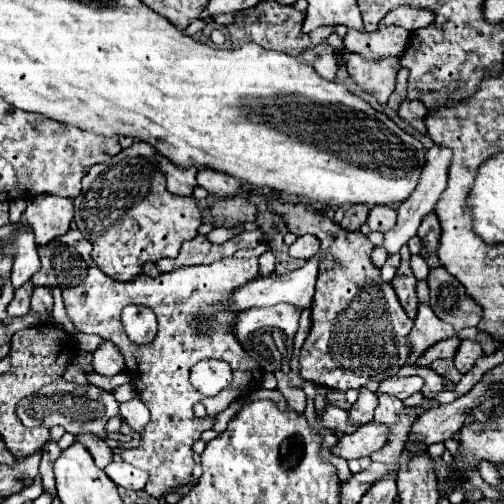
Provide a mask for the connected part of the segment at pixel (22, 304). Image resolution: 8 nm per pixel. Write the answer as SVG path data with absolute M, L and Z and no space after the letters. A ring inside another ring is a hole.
M27 281L19 289L15 289L13 301L7 307L7 313L11 317L19 317L19 315L27 315L29 313L29 297L31 297L31 291L33 291L33 283L31 281Z

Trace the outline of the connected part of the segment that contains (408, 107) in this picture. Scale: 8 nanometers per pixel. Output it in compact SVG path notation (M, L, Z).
M403 99L399 103L399 115L409 121L417 131L425 133L425 125L423 125L423 119L427 115L427 107L421 103L421 101L407 101Z

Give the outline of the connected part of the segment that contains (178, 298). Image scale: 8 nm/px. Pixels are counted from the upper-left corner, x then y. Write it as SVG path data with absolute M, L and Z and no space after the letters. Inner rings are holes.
M227 257L207 267L183 267L171 273L161 273L159 277L141 273L133 281L115 281L97 267L89 267L83 283L63 287L63 303L69 319L81 333L97 333L119 347L131 383L137 389L137 397L143 399L151 411L151 421L141 435L139 447L125 449L121 457L123 461L149 473L145 491L153 497L161 497L171 487L189 483L195 465L191 445L199 441L203 431L211 429L215 415L227 409L231 401L241 399L261 387L263 371L259 363L247 355L235 333L231 333L231 321L235 321L239 313L223 309L223 301L231 297L233 289L239 289L257 277L261 277L257 257ZM131 303L147 305L157 315L159 331L151 345L135 345L123 331L119 315L121 309ZM201 359L221 359L233 369L233 383L215 397L201 395L189 383L189 369ZM195 403L201 403L207 409L207 417L195 417Z

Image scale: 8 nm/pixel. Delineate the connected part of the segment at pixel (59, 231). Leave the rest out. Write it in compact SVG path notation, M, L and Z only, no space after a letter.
M39 195L27 201L27 209L21 215L21 221L33 229L37 244L45 245L69 231L73 215L75 209L69 197Z

